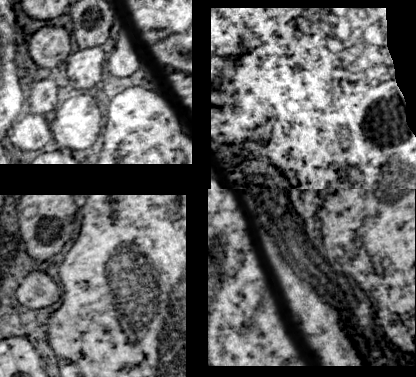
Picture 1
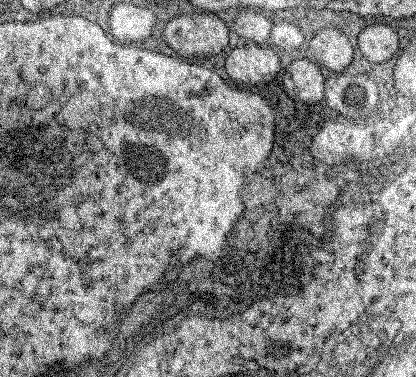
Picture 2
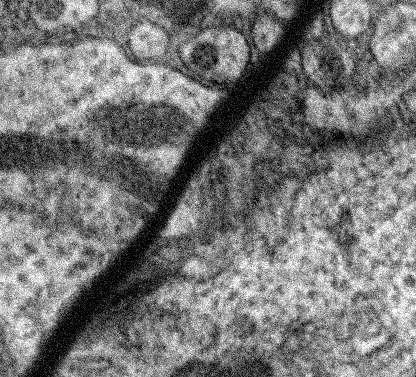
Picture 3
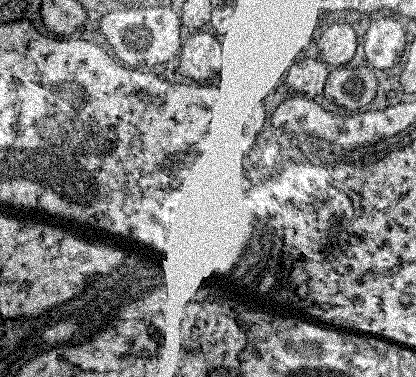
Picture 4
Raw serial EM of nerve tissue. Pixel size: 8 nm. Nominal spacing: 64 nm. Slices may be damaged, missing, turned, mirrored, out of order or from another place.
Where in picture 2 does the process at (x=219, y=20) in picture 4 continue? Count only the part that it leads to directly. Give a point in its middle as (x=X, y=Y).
(x=287, y=38)

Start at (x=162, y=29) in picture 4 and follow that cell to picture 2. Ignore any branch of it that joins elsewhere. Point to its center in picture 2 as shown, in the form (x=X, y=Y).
(x=205, y=36)

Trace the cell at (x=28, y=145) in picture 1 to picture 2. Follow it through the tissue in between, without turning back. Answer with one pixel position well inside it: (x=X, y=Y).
(x=253, y=27)

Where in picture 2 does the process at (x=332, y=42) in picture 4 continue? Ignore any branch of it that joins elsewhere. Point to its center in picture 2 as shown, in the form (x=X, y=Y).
(x=334, y=51)

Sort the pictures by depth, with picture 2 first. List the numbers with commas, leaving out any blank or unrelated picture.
2, 3, 1, 4

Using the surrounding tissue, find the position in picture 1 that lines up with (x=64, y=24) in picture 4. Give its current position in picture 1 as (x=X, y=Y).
(x=48, y=291)

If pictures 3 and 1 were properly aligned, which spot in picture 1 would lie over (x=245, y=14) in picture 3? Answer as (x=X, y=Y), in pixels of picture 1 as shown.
(x=15, y=156)

